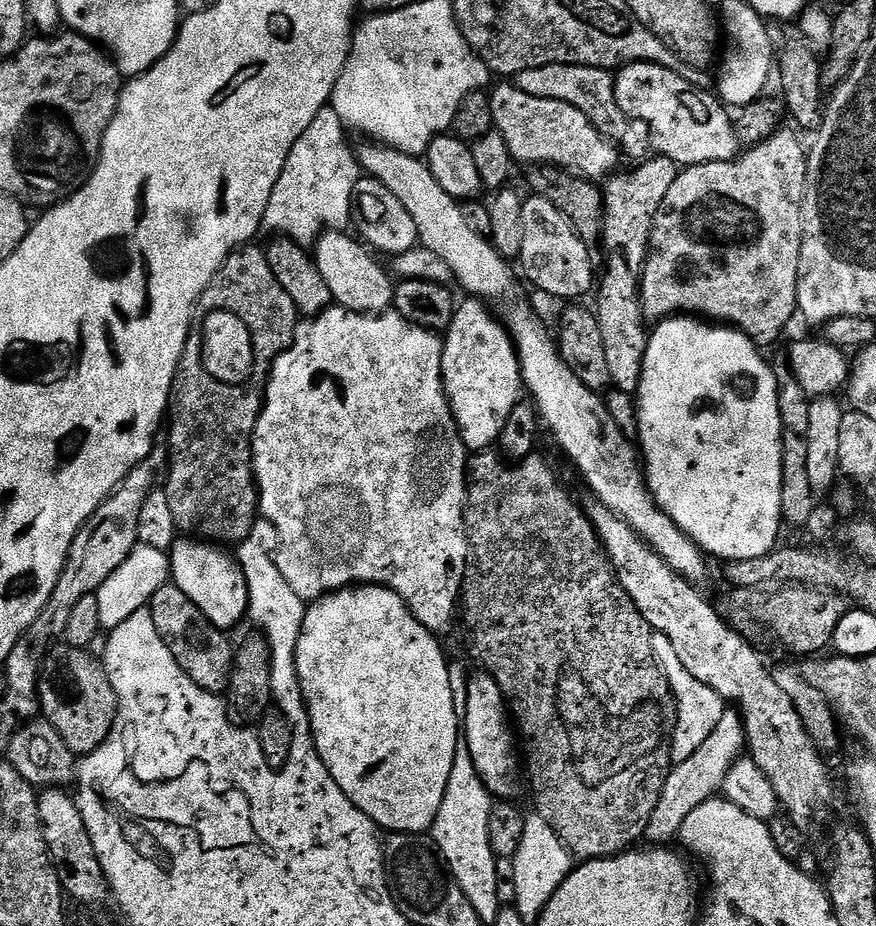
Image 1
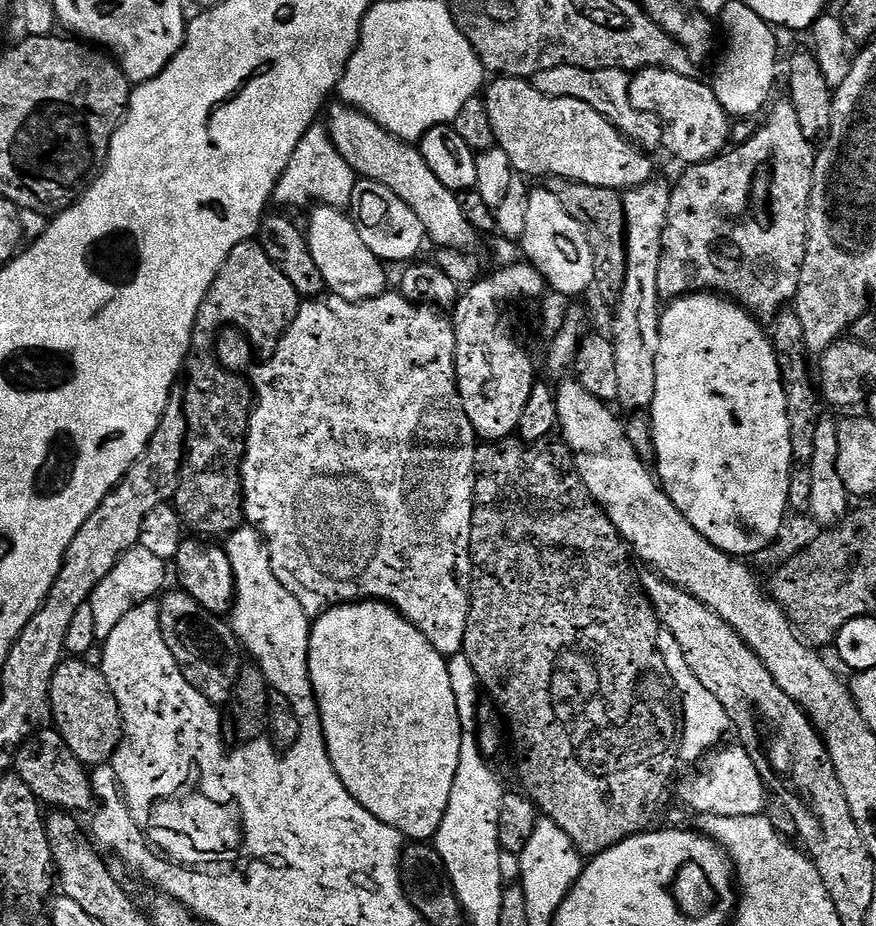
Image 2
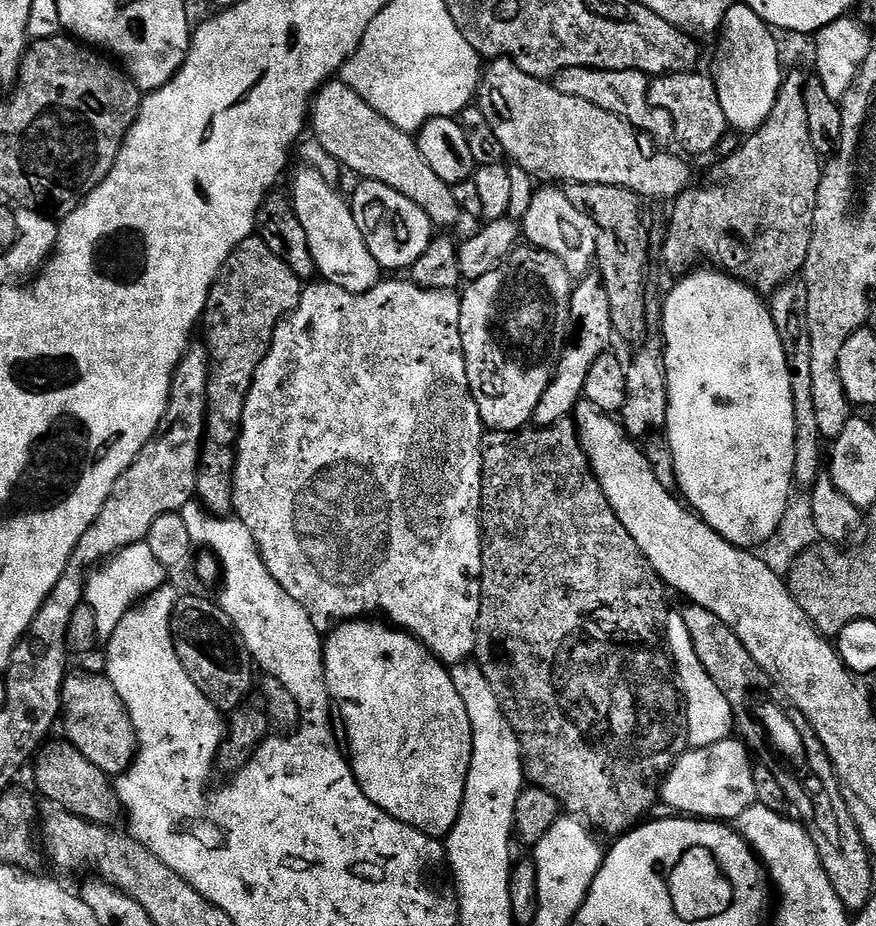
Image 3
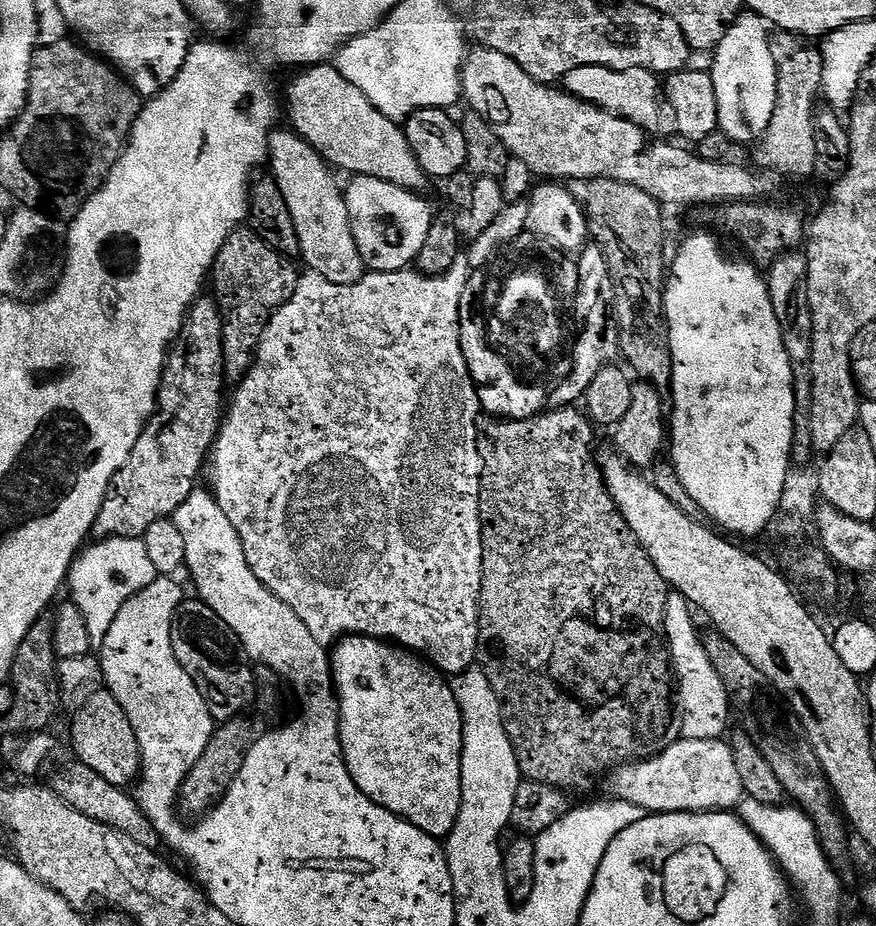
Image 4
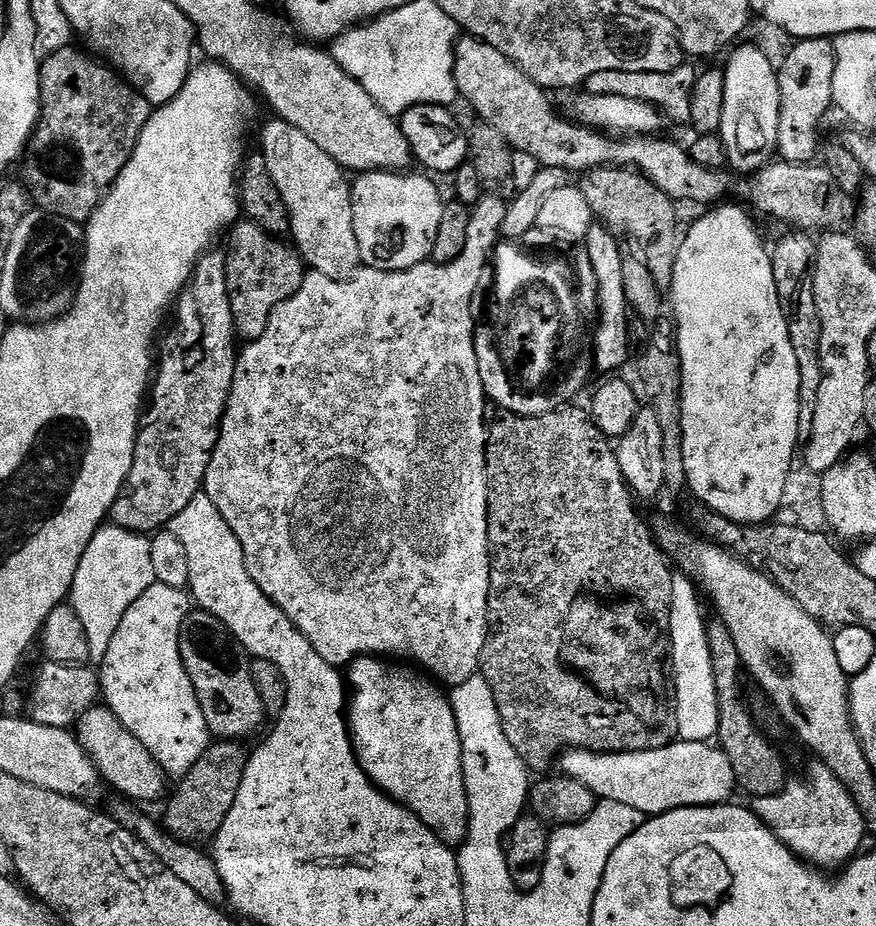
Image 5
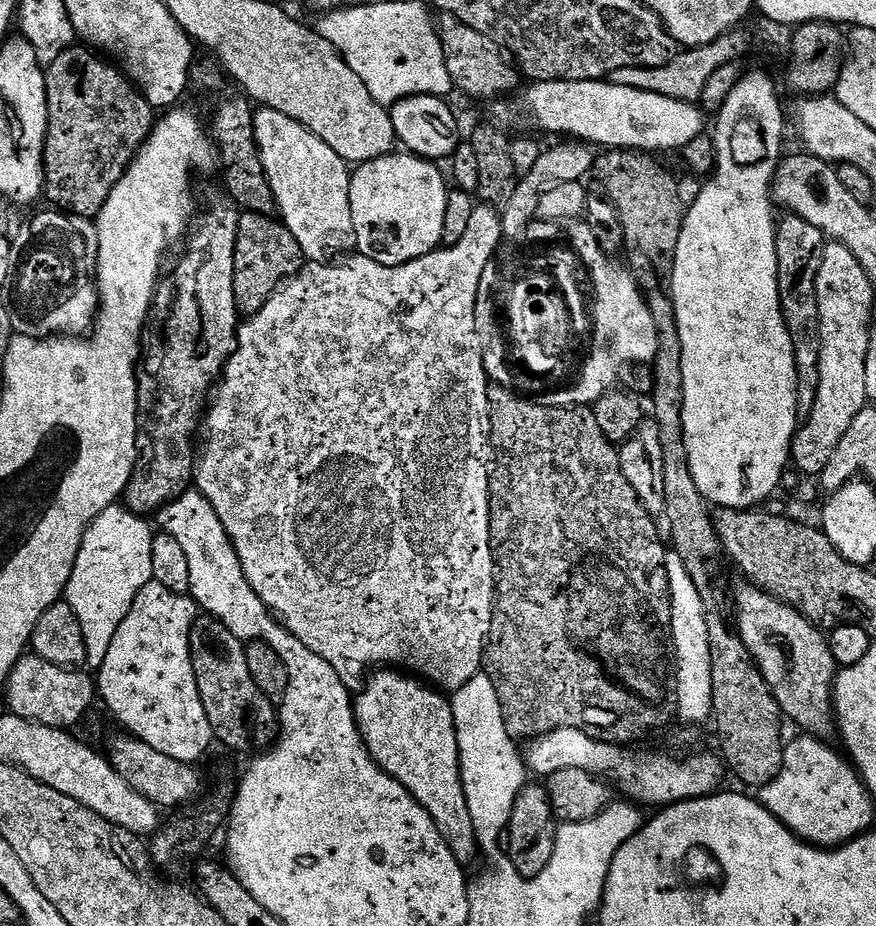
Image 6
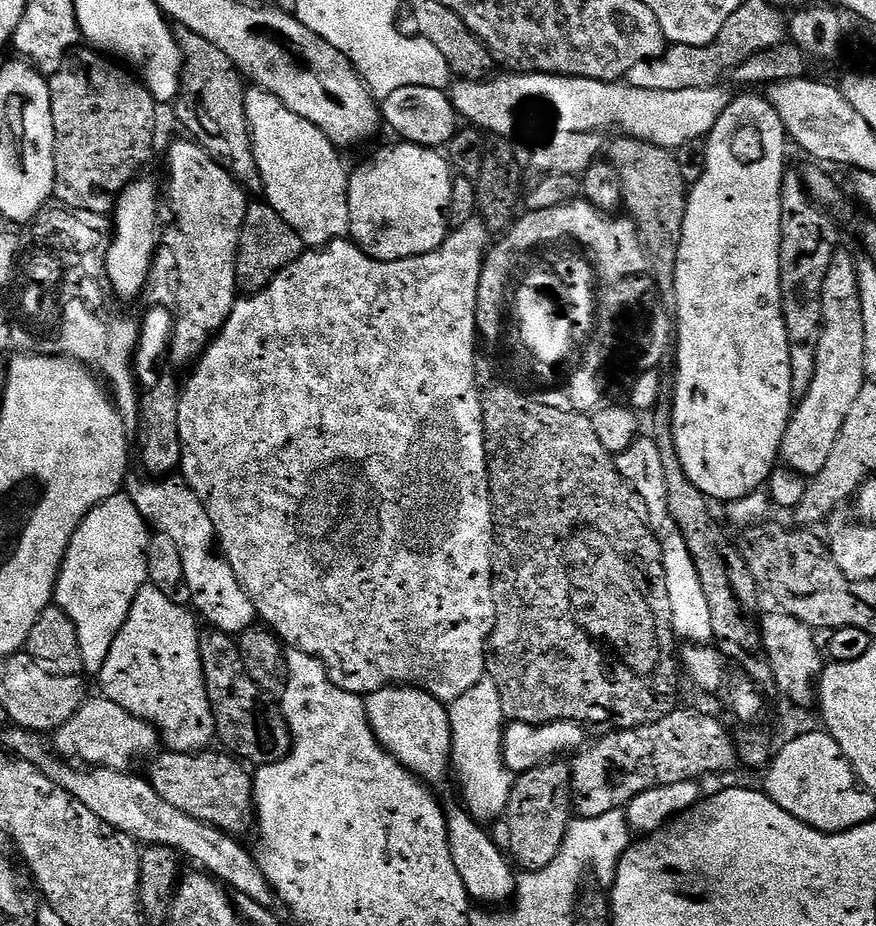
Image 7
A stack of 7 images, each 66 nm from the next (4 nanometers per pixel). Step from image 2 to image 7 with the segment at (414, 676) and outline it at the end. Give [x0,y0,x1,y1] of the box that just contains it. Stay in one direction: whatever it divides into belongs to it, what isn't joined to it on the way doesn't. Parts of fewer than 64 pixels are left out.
[366,686,518,906]

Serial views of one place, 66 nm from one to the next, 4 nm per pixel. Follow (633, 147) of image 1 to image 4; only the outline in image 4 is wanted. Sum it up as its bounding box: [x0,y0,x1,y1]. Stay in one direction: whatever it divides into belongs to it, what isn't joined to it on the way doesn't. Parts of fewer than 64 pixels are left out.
[562,66,678,138]

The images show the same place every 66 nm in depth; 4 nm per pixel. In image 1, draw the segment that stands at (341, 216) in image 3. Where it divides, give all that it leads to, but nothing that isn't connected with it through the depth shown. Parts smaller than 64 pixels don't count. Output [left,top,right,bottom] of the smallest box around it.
[314,230,394,314]

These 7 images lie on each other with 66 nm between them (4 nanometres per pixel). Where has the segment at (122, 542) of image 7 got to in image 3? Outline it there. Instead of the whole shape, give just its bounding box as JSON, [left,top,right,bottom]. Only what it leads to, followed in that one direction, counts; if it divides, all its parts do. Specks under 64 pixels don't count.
[84,542,166,637]

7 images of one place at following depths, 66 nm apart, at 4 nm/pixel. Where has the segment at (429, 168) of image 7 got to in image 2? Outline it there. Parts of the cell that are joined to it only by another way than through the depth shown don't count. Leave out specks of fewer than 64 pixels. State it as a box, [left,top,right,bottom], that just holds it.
[350,179,426,262]

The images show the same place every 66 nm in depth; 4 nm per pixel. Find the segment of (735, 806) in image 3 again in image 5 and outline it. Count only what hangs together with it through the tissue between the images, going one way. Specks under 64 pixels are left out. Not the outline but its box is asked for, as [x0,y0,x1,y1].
[559,740,738,817]

